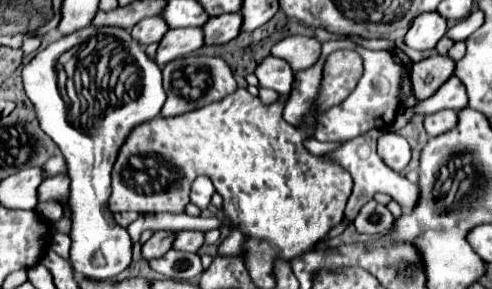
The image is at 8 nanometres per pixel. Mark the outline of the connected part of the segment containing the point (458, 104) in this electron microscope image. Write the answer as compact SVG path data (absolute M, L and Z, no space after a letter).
M451 77L449 81L445 81L445 85L429 99L417 103L414 107L405 109L404 114L397 113L395 121L392 124L392 131L398 131L403 128L411 117L415 115L429 115L429 113L435 113L439 109L453 109L453 111L459 111L467 107L467 93L465 93L465 85L461 85L459 77Z

